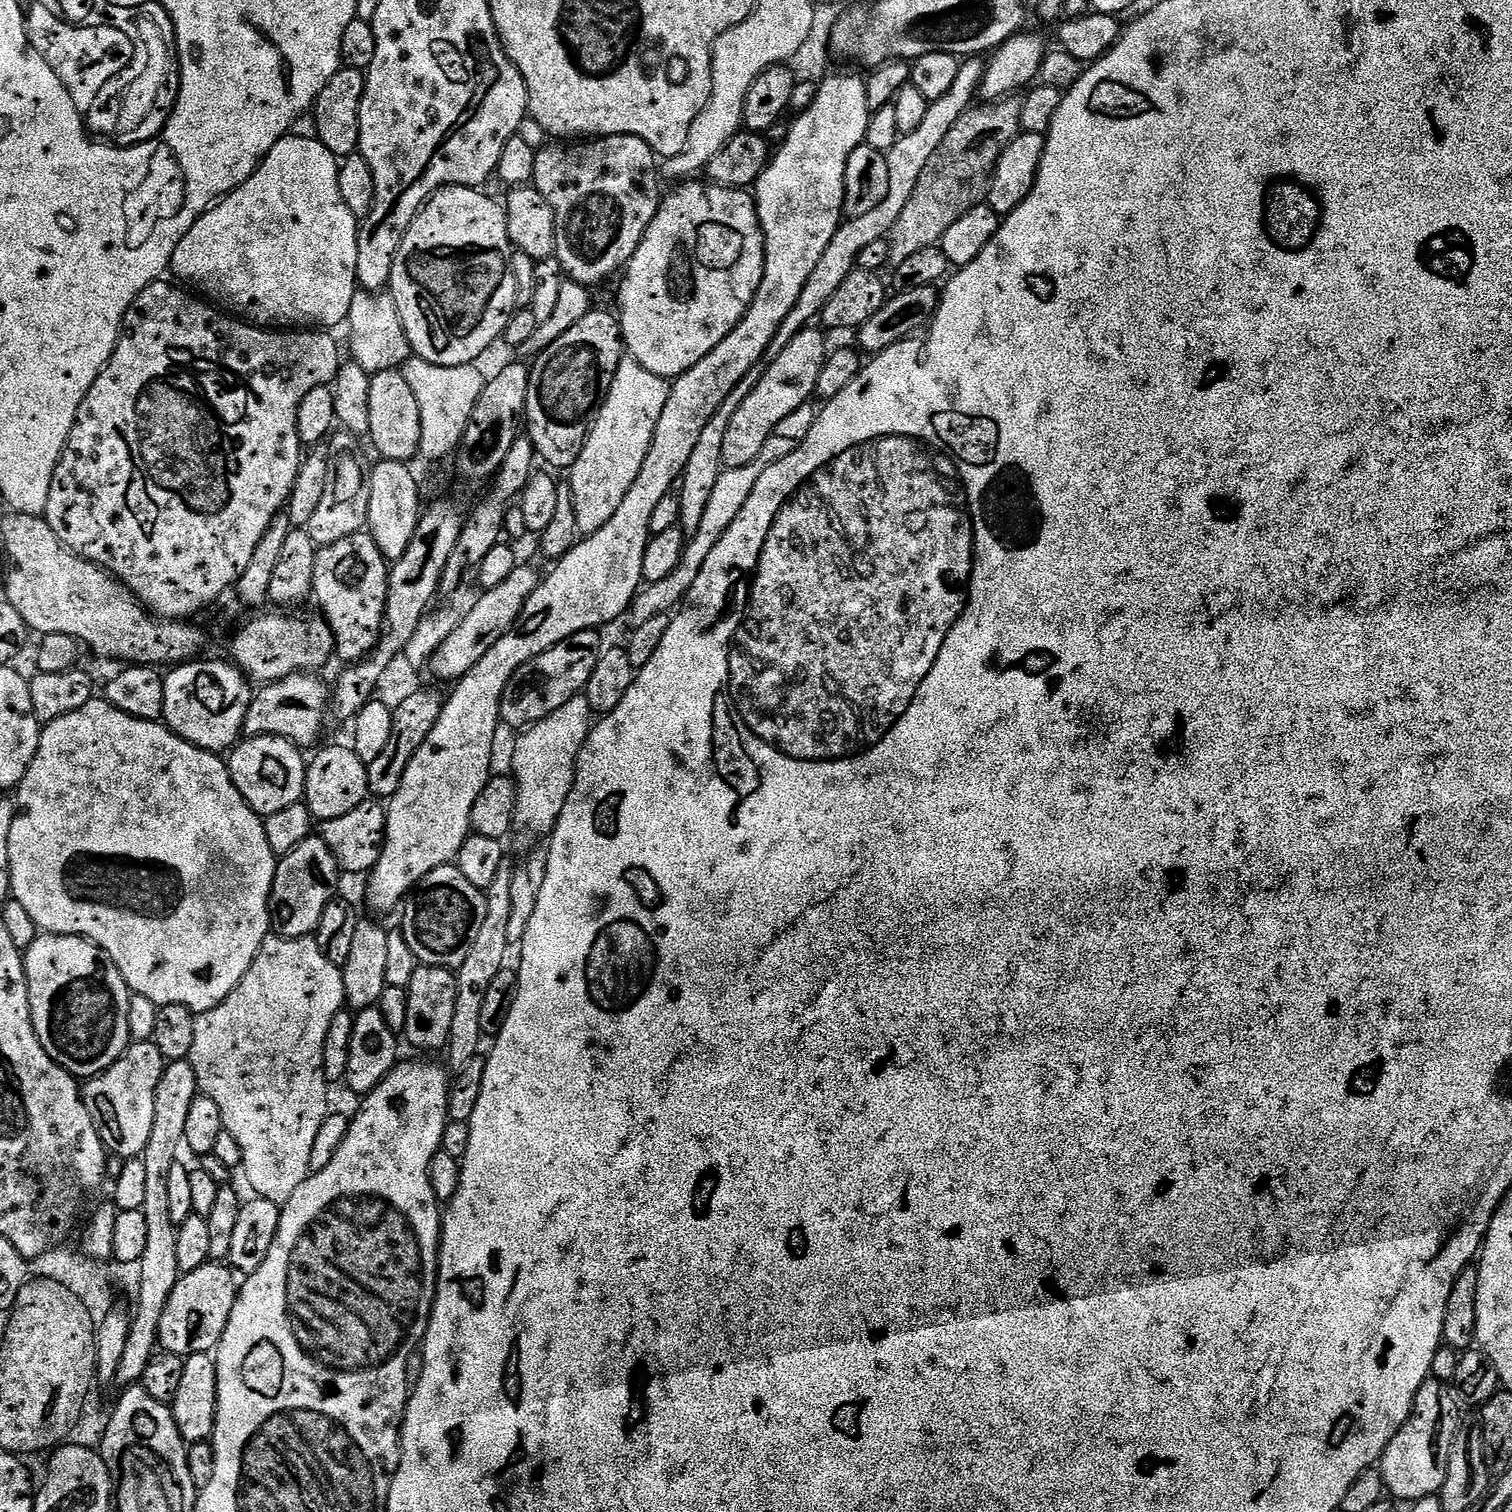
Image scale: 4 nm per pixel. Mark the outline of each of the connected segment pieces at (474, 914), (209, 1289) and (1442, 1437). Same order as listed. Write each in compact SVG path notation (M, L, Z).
M455 863L443 864L426 874L402 908L402 931L417 961L439 968L460 968L478 939L482 922L486 922L487 901L485 889L472 885Z
M209 1262L198 1266L198 1270L183 1273L178 1286L174 1286L174 1294L170 1294L170 1302L166 1302L166 1310L162 1310L162 1322L158 1326L159 1347L170 1354L185 1358L219 1349L226 1326L237 1311L235 1278L237 1279L233 1269L224 1262Z
M1429 1378L1422 1382L1414 1398L1410 1418L1390 1438L1384 1455L1378 1461L1378 1470L1384 1479L1384 1487L1389 1497L1411 1502L1418 1498L1437 1495L1446 1482L1446 1466L1450 1462L1450 1450L1454 1446L1456 1432L1462 1423L1461 1405L1458 1396L1447 1383Z

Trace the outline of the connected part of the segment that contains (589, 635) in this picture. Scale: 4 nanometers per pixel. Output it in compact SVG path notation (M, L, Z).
M599 631L570 634L566 642L558 642L558 646L550 646L542 654L538 654L530 662L526 662L510 678L500 703L500 718L505 725L523 730L532 727L540 720L546 719L554 710L562 710L566 702L581 695L590 682L590 674L594 674L594 666L598 666L598 658L602 651Z

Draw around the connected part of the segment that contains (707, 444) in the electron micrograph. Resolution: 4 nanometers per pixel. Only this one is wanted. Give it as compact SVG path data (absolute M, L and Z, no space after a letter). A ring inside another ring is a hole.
M979 55L967 57L961 63L958 79L951 84L949 92L942 94L942 98L929 103L926 118L922 118L918 130L903 133L893 144L892 149L886 154L890 166L890 190L886 190L886 198L882 198L882 206L874 206L874 210L870 210L870 214L862 214L862 218L848 218L841 223L840 229L834 234L834 238L830 238L830 246L826 246L826 254L822 254L818 266L814 266L814 274L810 274L810 282L806 282L806 290L802 290L802 294L798 294L798 302L794 302L794 310L790 310L790 314L783 320L782 326L778 326L770 346L766 346L763 362L755 364L750 370L750 374L746 374L746 378L742 378L742 382L738 382L738 386L734 386L734 390L730 390L726 402L722 402L722 406L718 406L714 418L710 418L710 422L706 422L706 426L690 454L690 462L686 462L686 470L678 481L679 527L684 529L685 537L689 538L694 535L698 526L701 525L702 514L705 513L710 494L713 493L714 486L717 485L720 473L725 469L722 458L722 442L726 438L726 430L730 427L730 422L734 419L734 413L738 410L738 406L742 406L742 402L746 402L750 390L754 390L754 386L758 386L758 382L762 382L762 374L766 374L768 365L774 362L774 358L778 358L778 354L782 354L782 350L786 350L786 346L790 346L790 342L794 342L798 333L803 328L809 327L819 317L820 312L826 306L826 302L830 302L830 298L834 298L834 290L838 290L838 286L842 286L842 282L846 282L848 275L856 271L856 259L858 254L862 254L862 249L870 246L870 242L885 239L891 233L894 222L898 222L898 214L902 214L906 202L910 202L910 194L914 194L914 186L918 186L918 178L922 174L922 170L926 170L926 162L930 162L930 158L934 158L938 146L942 146L942 138L946 138L946 134L950 134L954 122L958 122L958 118L962 118L965 112L973 107L980 91L980 82L984 77L985 67L985 61Z

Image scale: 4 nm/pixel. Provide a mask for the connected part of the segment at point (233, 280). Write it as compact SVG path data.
M296 135L283 136L274 146L274 150L270 150L270 154L266 154L266 158L249 180L242 182L242 186L235 188L229 196L213 204L207 212L201 214L198 222L194 222L194 226L190 226L186 238L182 238L182 242L178 242L172 255L170 272L171 275L177 276L177 278L175 277L177 281L185 280L185 282L180 282L185 285L193 284L193 286L188 286L195 289L197 293L205 292L205 294L200 294L207 297L209 301L215 302L221 309L261 328L269 330L336 330L339 324L341 327L347 321L350 314L350 302L354 302L354 294L358 291L356 282L358 217L352 213L350 206L346 206L346 202L342 202L342 190L338 190L338 174L340 173L338 157L330 150L326 150L322 141L311 135L308 135L309 137Z

